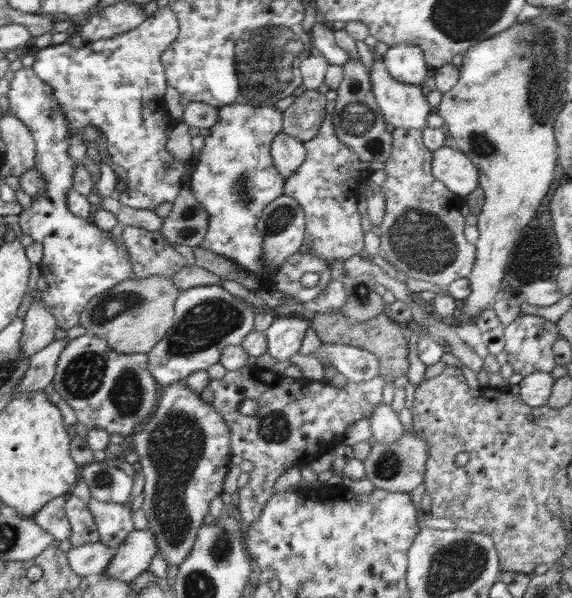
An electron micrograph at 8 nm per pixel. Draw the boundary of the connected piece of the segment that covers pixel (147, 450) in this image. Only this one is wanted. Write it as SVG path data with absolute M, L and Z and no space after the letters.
M180 380L162 386L157 411L151 412L141 427L127 438L126 449L133 449L139 455L141 474L145 478L142 510L148 523L148 529L155 534L159 552L169 565L181 564L195 545L199 527L209 513L209 504L216 496L225 496L223 484L231 462L231 432L213 406L203 403L189 390L189 386L180 385Z

